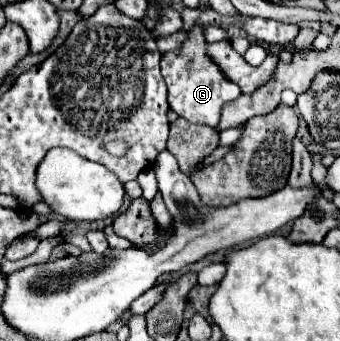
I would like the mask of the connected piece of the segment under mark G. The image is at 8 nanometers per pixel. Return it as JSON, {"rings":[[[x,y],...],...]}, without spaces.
{"rings":[[[195,23],[187,33],[185,41],[181,43],[181,47],[163,55],[161,73],[169,91],[169,107],[189,123],[201,123],[215,129],[223,105],[227,101],[237,99],[241,95],[241,89],[233,81],[229,81],[219,69],[219,65],[209,57],[203,29],[205,27],[201,23]]]}

